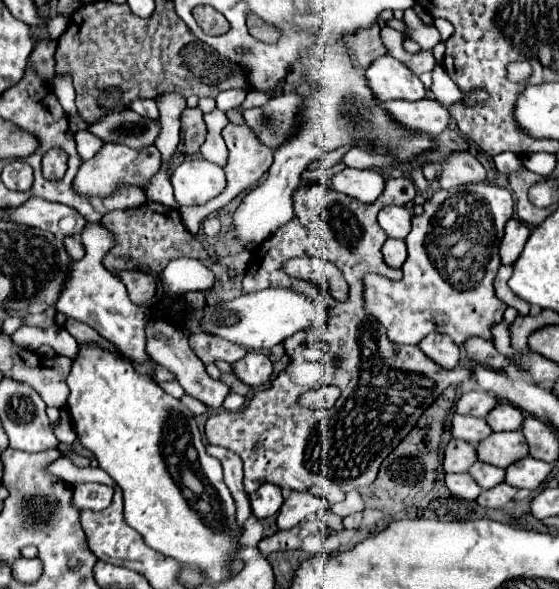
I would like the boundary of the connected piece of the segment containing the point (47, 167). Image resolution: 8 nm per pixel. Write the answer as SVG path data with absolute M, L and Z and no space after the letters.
M62 148L50 150L42 160L42 174L46 180L62 180L62 176L68 170L68 154Z

